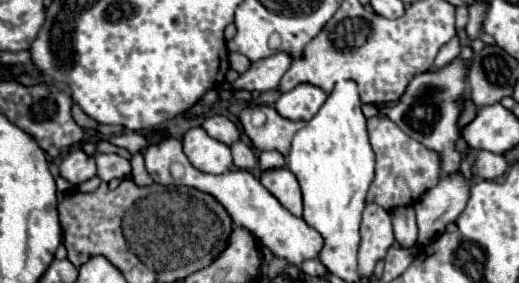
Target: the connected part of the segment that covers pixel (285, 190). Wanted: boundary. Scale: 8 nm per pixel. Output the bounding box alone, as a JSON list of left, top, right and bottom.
[261,168,303,216]

